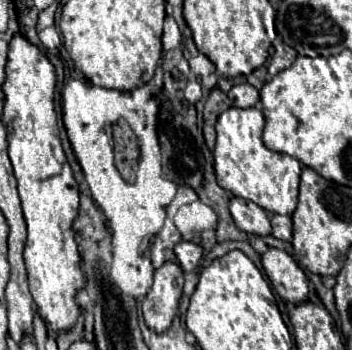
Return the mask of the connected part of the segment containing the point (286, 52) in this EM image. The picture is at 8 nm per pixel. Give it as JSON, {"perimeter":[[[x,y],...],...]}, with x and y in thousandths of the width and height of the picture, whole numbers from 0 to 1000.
{"perimeter":[[[818,129],[784,134],[784,140],[778,140],[778,157],[773,157],[773,169],[767,169],[767,186],[761,186],[761,209],[778,220],[778,214],[795,209],[801,197],[824,191],[841,163],[847,163],[847,151],[841,151],[830,134],[818,134]]]}

